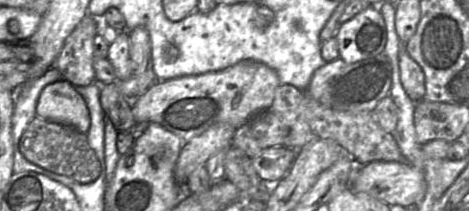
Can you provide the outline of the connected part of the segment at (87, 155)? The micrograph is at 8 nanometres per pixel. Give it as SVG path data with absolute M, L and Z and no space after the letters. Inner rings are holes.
M38 117L28 124L20 137L18 148L29 162L52 173L71 177L81 184L93 182L101 172L101 164L90 148L86 134Z

